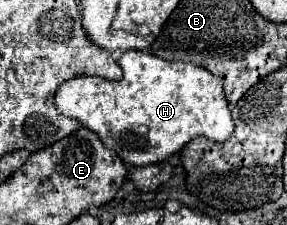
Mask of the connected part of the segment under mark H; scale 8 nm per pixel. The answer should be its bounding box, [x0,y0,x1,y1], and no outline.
[55,50,233,166]

